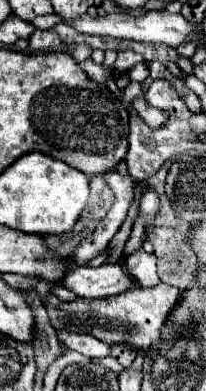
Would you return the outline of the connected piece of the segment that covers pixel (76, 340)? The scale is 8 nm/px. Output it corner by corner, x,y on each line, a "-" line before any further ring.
58,332
58,338
62,344
66,344
70,350
76,350
88,358
104,358
110,356
110,346
104,344
102,340
90,336
90,334
68,334
68,332

